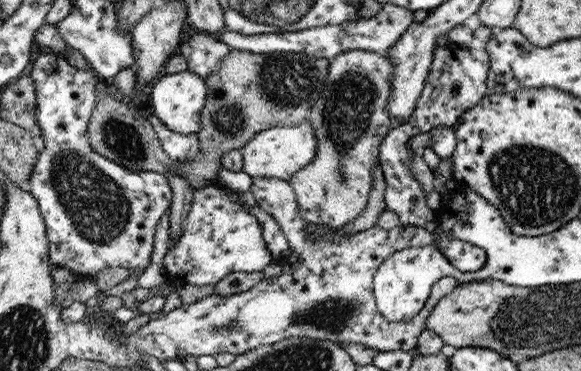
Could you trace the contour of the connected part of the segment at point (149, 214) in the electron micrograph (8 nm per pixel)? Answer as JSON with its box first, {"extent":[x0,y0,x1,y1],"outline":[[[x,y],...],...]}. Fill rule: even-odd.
{"extent":[27,50,173,279],"outline":[[[47,50],[37,55],[37,58],[30,63],[27,70],[29,76],[32,77],[34,83],[34,90],[36,93],[36,112],[35,117],[38,126],[42,131],[43,149],[39,151],[37,156],[36,165],[32,172],[30,192],[37,199],[37,203],[40,205],[42,215],[45,219],[47,238],[50,244],[50,265],[51,267],[62,266],[70,273],[73,273],[75,277],[80,276],[84,279],[91,279],[97,272],[110,267],[122,267],[128,270],[141,270],[142,272],[150,266],[152,262],[152,251],[155,244],[156,228],[159,226],[159,221],[165,215],[165,212],[169,210],[169,206],[173,197],[172,187],[169,185],[169,180],[164,172],[146,172],[141,170],[136,172],[130,170],[120,164],[116,164],[113,160],[98,154],[89,141],[89,120],[93,113],[93,108],[96,106],[97,99],[95,95],[94,85],[98,79],[94,76],[93,70],[80,70],[68,63],[62,53],[52,52]]]}

